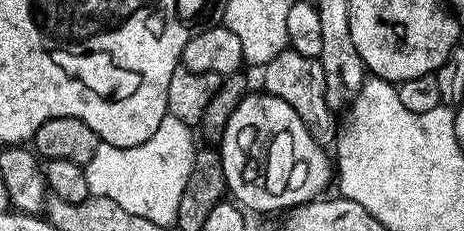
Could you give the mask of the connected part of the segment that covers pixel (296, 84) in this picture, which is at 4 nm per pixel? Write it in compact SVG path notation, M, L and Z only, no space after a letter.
M286 48L262 67L262 74L263 89L278 100L286 100L286 104L290 104L290 108L298 112L298 117L302 119L302 124L306 124L314 140L325 148L331 147L338 137L337 115L330 104L326 104L326 72L322 72L319 58L302 56L302 52Z

